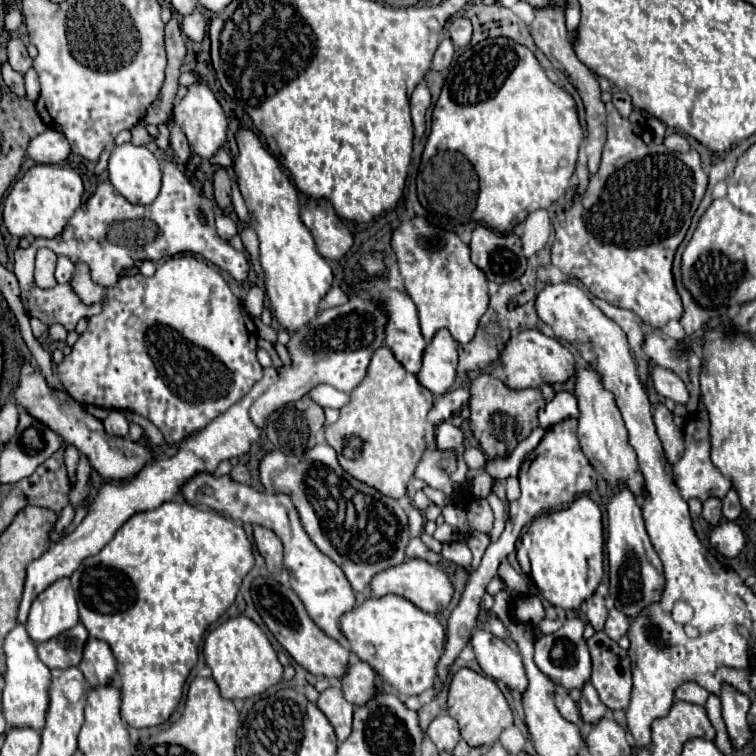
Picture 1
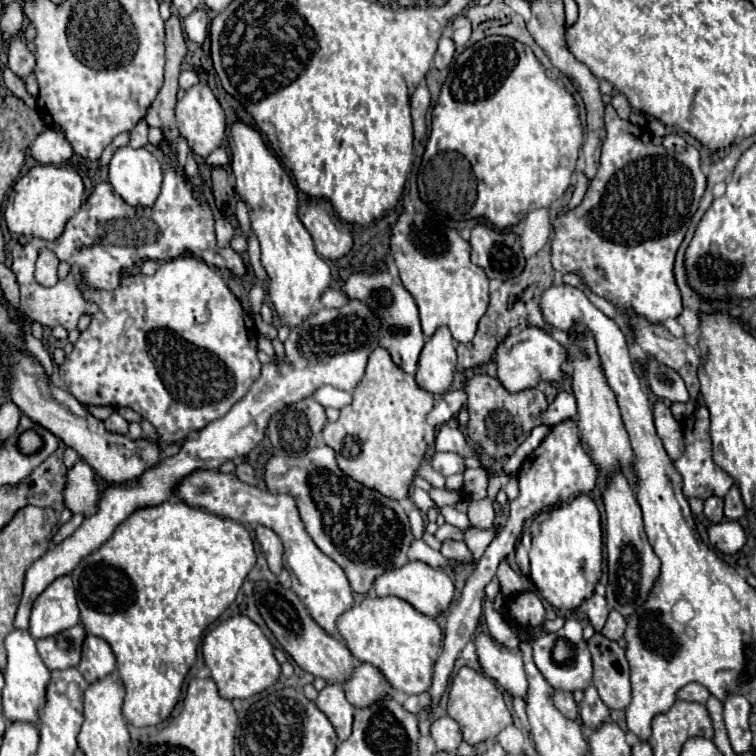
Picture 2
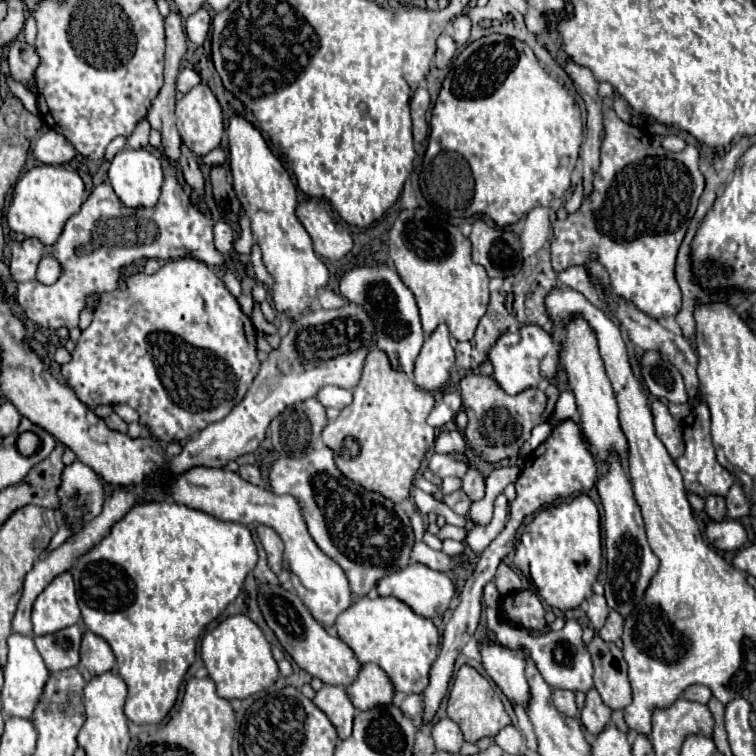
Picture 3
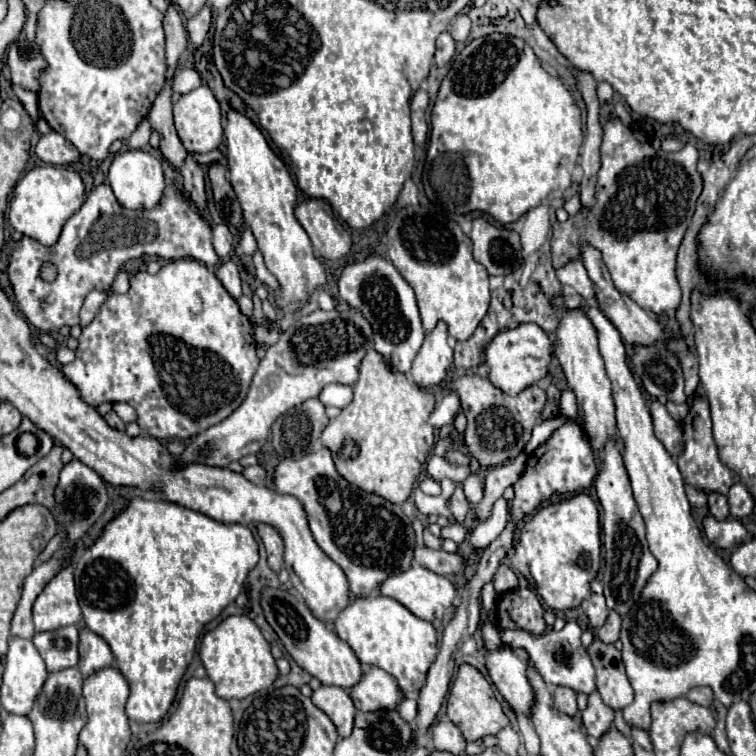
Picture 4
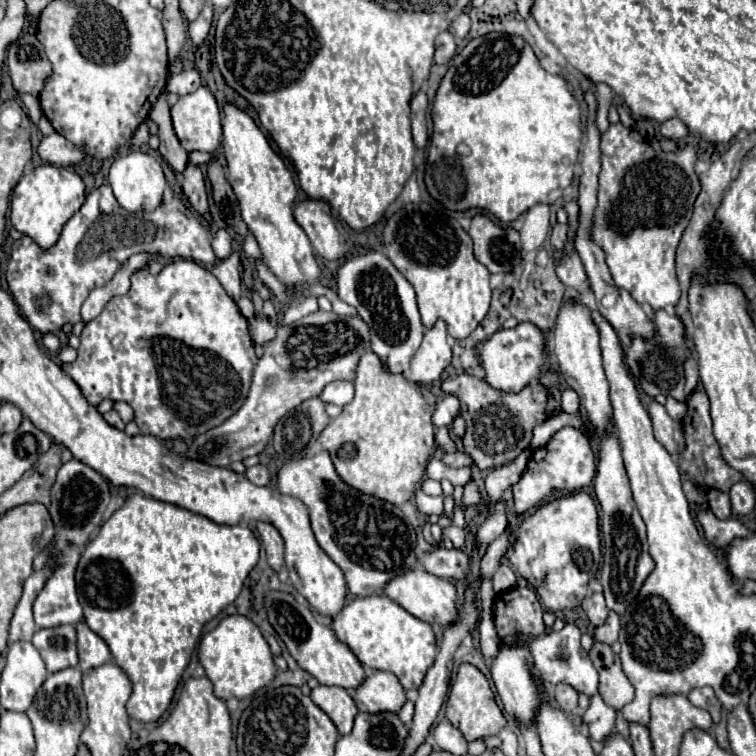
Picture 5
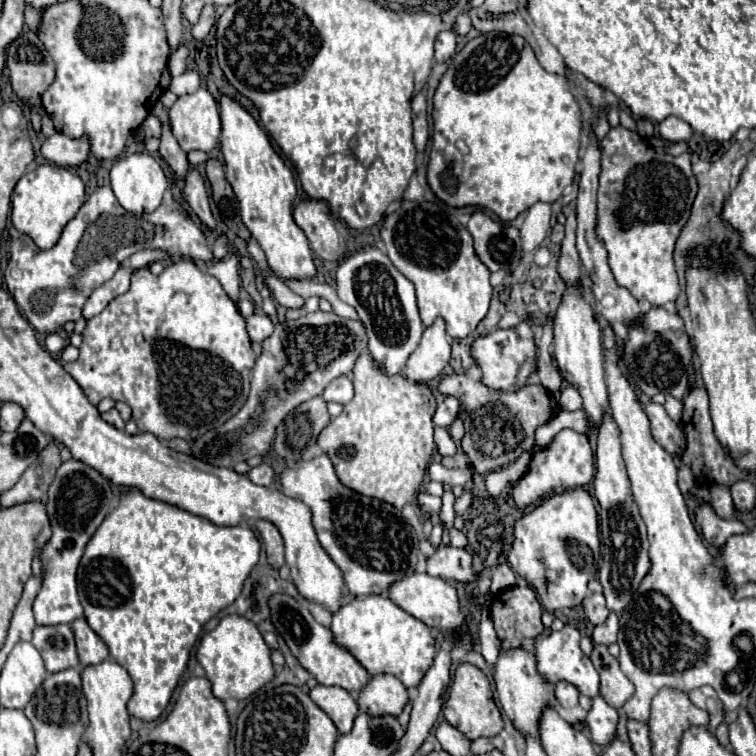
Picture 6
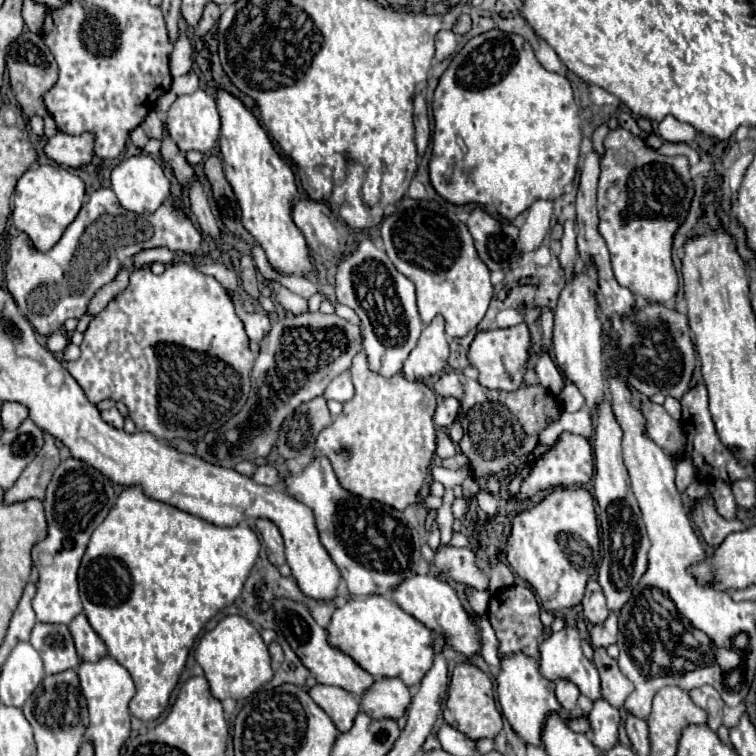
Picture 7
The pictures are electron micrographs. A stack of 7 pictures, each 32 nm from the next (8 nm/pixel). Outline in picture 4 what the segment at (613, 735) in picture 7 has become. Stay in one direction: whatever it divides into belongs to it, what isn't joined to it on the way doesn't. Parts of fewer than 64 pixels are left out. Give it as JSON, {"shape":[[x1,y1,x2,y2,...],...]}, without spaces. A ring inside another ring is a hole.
{"shape":[[592,692,588,696,588,706,586,706,586,710,584,710,582,716,584,716,584,726,586,726,588,734,594,736,594,738,600,738,612,726,614,710,608,708,600,700,600,694,598,692]]}

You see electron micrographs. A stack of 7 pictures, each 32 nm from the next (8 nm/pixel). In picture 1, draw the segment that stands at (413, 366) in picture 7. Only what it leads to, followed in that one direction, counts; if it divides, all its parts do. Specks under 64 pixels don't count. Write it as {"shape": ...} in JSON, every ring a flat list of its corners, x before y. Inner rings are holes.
{"shape":[[440,330,424,352,424,364,418,374,418,380,434,396,442,396,454,384,456,366,458,366,458,344,448,330]]}

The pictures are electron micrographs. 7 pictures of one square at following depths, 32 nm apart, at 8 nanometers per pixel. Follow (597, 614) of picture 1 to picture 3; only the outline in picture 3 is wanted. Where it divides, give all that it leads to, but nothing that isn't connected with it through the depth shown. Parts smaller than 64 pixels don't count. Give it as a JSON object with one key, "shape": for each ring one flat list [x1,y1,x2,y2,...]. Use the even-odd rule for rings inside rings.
{"shape":[[592,594,588,600,582,602,580,608,582,608,582,610,586,612,586,616,590,618,592,628,598,632,598,630,604,626,606,618,608,618,608,606,606,606,604,596,600,596,600,594]]}

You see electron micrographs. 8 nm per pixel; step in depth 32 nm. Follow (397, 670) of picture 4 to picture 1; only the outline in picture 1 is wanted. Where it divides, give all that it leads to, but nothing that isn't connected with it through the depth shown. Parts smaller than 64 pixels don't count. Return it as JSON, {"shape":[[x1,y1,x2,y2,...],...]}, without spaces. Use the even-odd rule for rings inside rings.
{"shape":[[386,594,382,598,370,598,364,604,356,606,354,610,346,612,340,618,340,628,342,628,350,648,356,652,356,656,362,662,370,664,376,670,376,674,380,676,380,680,390,684,396,692,400,692,404,696,418,696,424,690,430,690,434,686,436,664,438,664,438,660,444,652,444,644,446,644,446,630,434,614,420,610,418,606,414,606,410,600,406,600,402,596]]}

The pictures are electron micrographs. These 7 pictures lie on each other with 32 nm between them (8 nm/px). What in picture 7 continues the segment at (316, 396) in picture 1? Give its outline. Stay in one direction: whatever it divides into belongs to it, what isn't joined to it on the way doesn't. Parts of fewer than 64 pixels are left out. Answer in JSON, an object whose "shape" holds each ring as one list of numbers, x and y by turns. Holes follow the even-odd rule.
{"shape":[[349,371,340,374,340,376,336,376,336,378,328,384,328,388,326,388,326,392,324,392,324,398,326,398,326,400,336,400,336,402,342,402,342,404,348,402,353,395,353,383]]}

